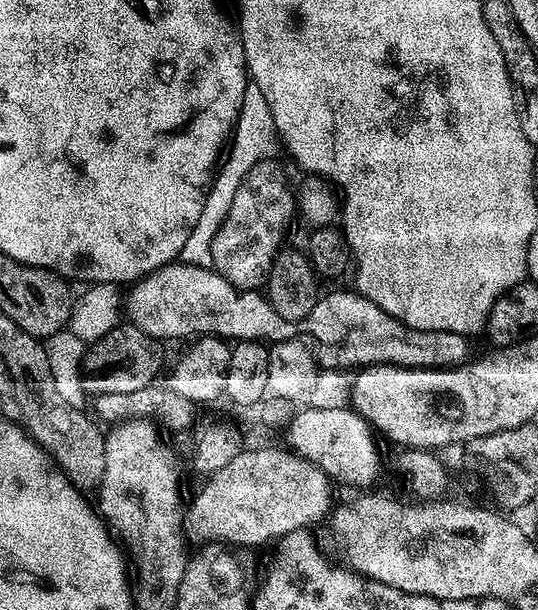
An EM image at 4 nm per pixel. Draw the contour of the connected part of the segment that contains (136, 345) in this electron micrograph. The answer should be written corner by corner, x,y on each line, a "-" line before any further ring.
124,322
101,340
87,349
83,362
86,371
86,388
96,396
102,394
126,394
129,390
142,390
157,379
160,367
164,364
164,352
161,341
143,332
132,322

